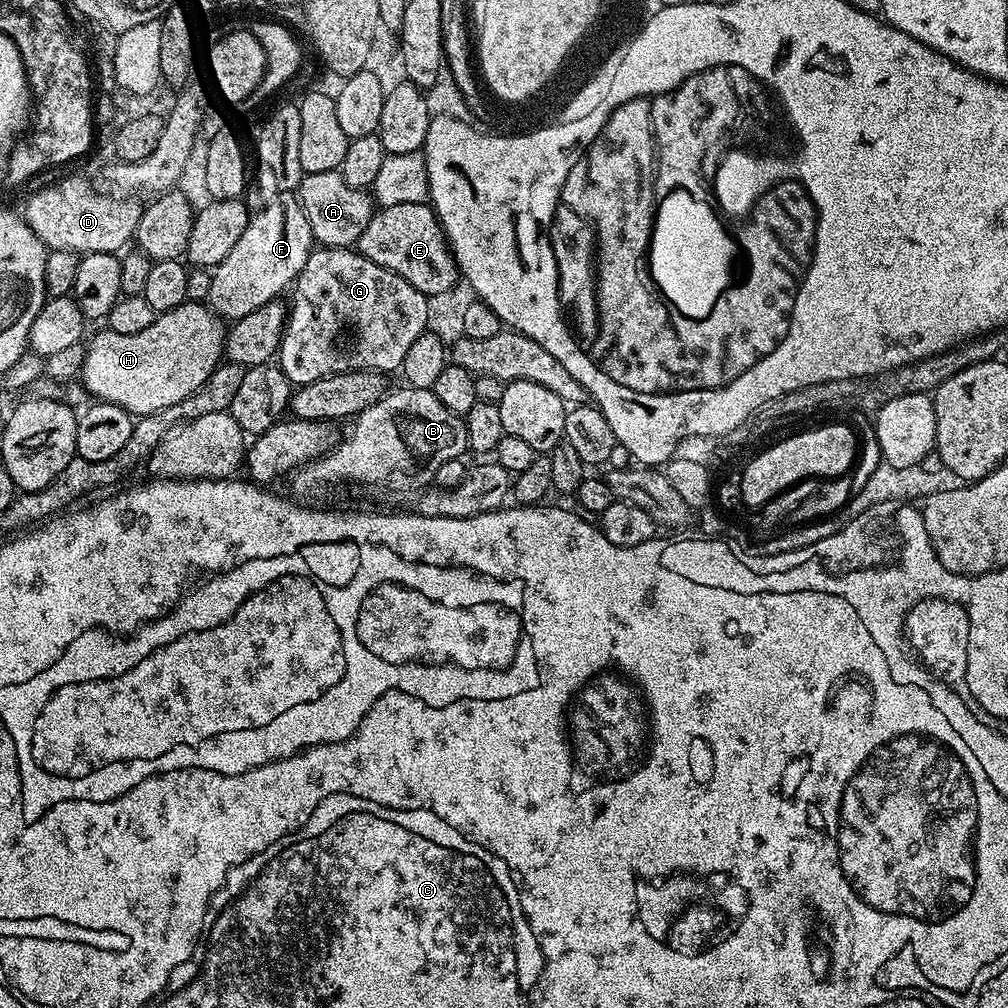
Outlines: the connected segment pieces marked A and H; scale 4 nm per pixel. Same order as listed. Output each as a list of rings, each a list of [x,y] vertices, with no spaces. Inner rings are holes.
[[[309,172],[302,178],[298,199],[310,222],[312,239],[325,248],[352,248],[359,241],[374,211],[374,200],[365,189],[350,186],[336,172]]]
[[[185,302],[168,312],[159,313],[153,324],[140,333],[120,334],[111,330],[98,333],[92,341],[87,341],[84,364],[78,375],[85,393],[97,401],[122,406],[136,418],[182,402],[208,381],[225,355],[226,328],[220,325],[219,319],[221,317],[207,303]]]

